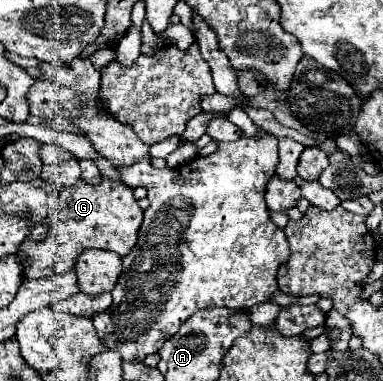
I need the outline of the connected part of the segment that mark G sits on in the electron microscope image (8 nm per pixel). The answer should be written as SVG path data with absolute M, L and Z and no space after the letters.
M82 178L74 186L64 186L58 192L60 214L58 222L52 226L52 234L36 244L24 240L18 252L28 256L28 268L24 270L28 280L48 278L72 268L76 254L86 248L112 250L118 256L126 256L136 244L136 234L142 224L142 208L136 204L134 188L126 186L122 180L102 178L100 184L86 184Z

